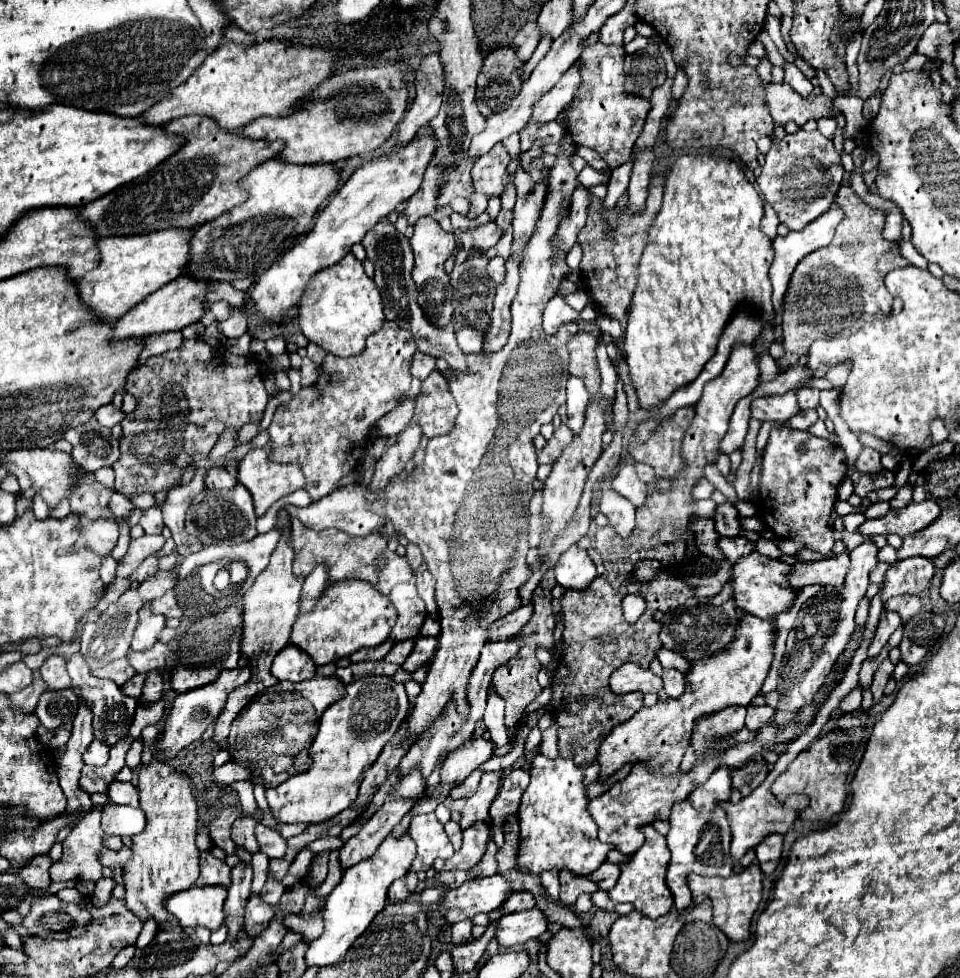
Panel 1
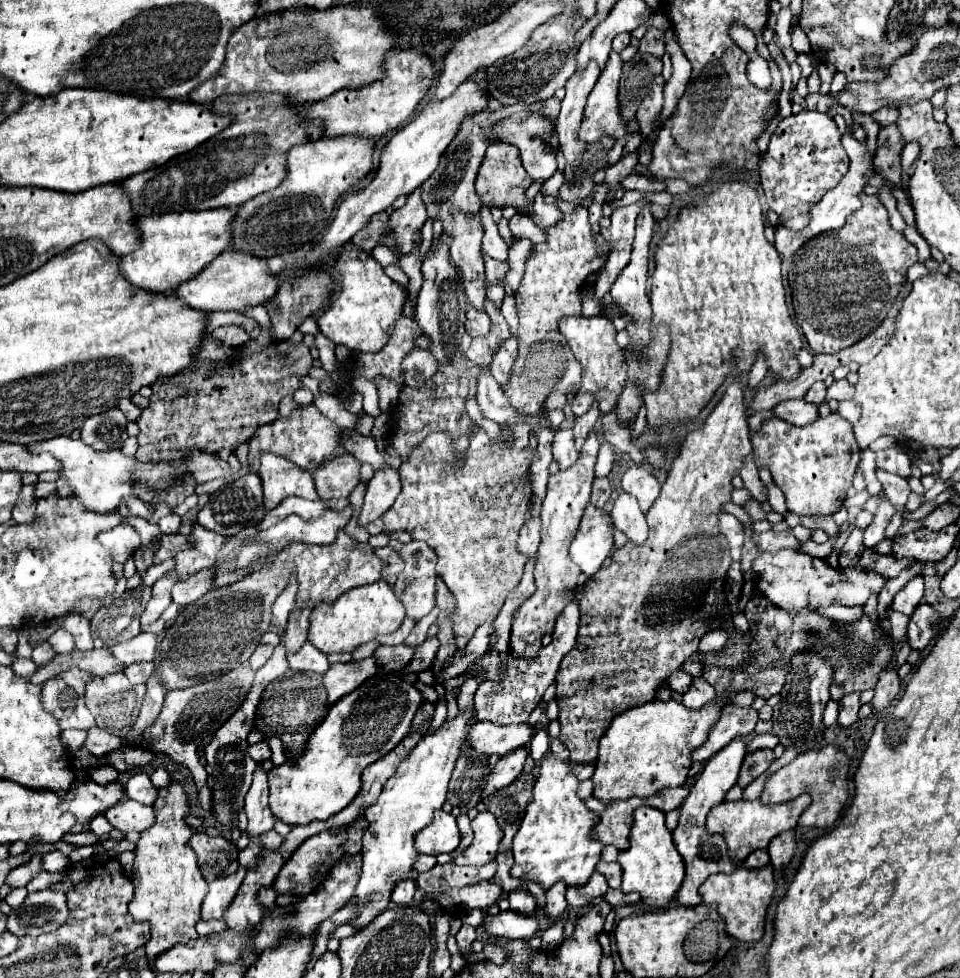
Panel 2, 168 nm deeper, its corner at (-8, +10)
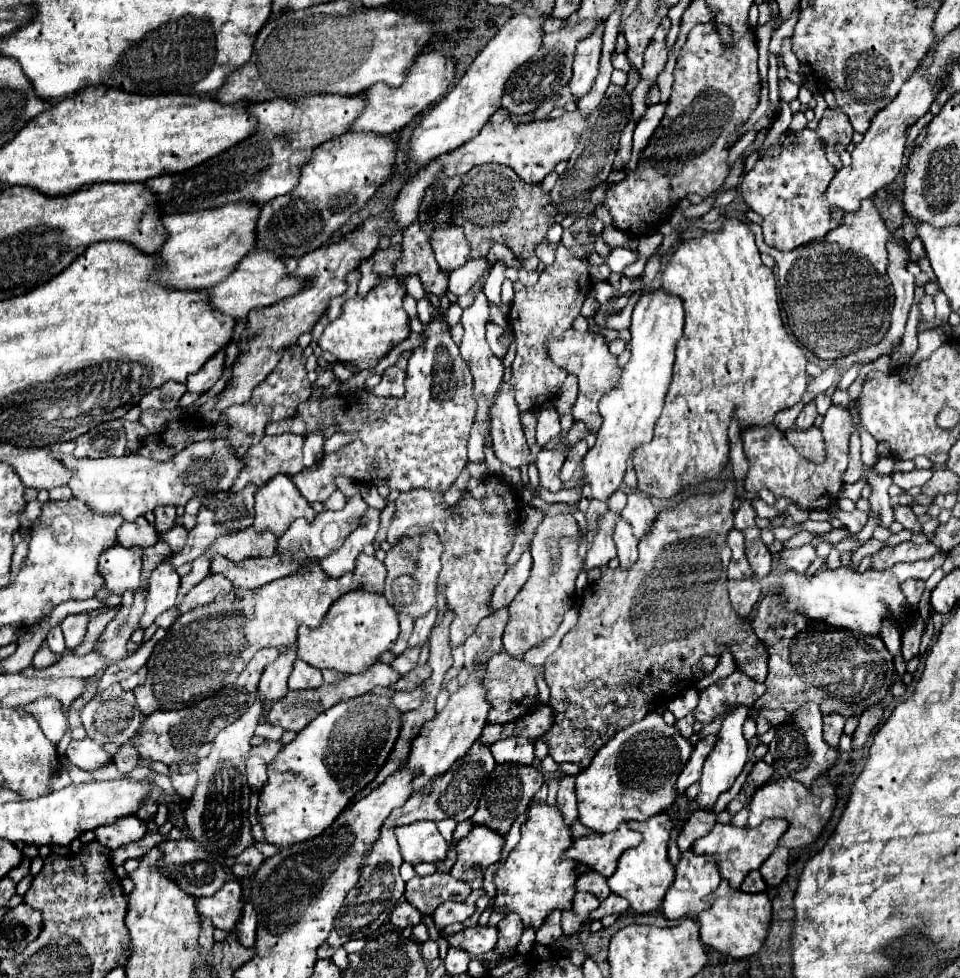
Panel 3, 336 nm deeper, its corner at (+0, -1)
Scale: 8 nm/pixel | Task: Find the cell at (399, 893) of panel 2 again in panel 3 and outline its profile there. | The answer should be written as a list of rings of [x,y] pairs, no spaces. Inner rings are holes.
[[[400,902],[394,910],[392,910],[392,916],[390,916],[390,922],[396,926],[396,928],[406,928],[406,926],[414,926],[414,924],[420,924],[424,918],[422,912],[416,912],[416,908],[412,908],[412,904],[408,902]]]

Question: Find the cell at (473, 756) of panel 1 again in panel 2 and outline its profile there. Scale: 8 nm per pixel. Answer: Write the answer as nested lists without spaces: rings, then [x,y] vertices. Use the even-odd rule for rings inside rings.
[[[478,721],[470,729],[470,747],[484,755],[504,755],[520,745],[526,745],[534,735],[536,725],[492,725],[490,721]]]

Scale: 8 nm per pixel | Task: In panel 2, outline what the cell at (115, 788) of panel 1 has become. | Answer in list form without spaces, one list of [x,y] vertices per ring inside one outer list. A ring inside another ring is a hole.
[[[136,773],[126,781],[126,797],[142,805],[154,805],[154,801],[158,799],[158,789],[152,785],[146,773]]]

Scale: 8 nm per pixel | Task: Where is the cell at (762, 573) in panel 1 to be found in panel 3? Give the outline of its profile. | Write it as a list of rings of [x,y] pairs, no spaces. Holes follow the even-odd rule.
[[[826,568],[816,572],[814,576],[786,570],[780,574],[778,596],[784,598],[784,608],[788,608],[790,612],[800,612],[810,620],[818,620],[838,628],[858,630],[868,636],[880,634],[880,622],[884,616],[892,616],[900,622],[906,622],[910,616],[898,580],[892,578],[888,572],[878,572],[872,568],[866,572],[850,568]]]

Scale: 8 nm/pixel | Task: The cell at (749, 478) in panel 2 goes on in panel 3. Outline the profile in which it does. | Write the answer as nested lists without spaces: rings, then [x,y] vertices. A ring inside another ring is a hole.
[[[754,498],[754,500],[750,500],[752,502],[752,506],[754,506],[754,510],[756,510],[756,514],[760,516],[760,518],[774,518],[774,516],[778,516],[780,512],[776,512],[772,506],[768,506],[766,502],[762,502],[760,498]]]

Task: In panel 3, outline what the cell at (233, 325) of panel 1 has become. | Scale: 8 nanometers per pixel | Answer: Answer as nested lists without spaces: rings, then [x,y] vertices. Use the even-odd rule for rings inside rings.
[[[224,350],[216,352],[196,374],[188,376],[188,382],[186,382],[188,392],[206,392],[206,390],[210,390],[216,384],[216,380],[222,376],[224,362],[226,362],[226,352]]]

